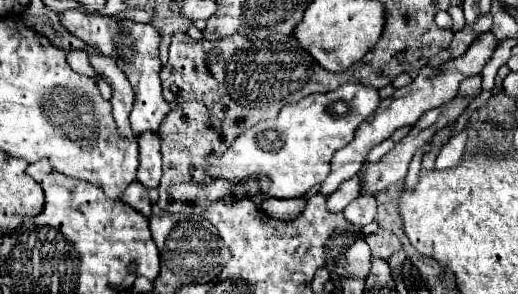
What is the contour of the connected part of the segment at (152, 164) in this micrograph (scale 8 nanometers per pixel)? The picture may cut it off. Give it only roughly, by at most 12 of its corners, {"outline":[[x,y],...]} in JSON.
{"outline":[[140,136],[138,182],[152,190],[162,178],[160,140]]}

